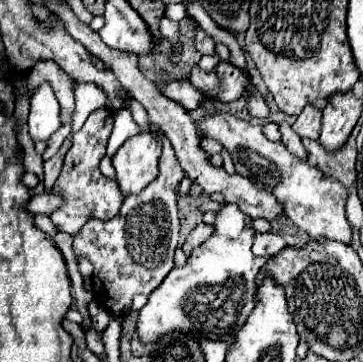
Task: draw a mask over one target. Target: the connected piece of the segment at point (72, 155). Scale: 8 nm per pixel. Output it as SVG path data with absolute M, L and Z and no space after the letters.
M106 107L96 109L84 123L84 127L74 133L72 137L72 147L68 149L64 157L64 167L54 183L54 189L62 195L64 205L60 205L56 211L50 213L50 219L58 231L76 235L86 221L90 219L102 219L108 221L118 215L120 205L124 201L124 195L118 189L118 183L104 177L100 173L100 161L106 155L106 143L114 127L114 113L108 111Z

